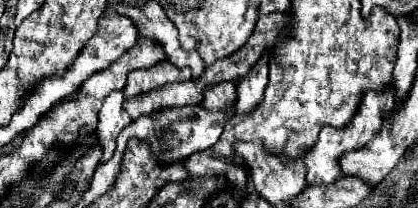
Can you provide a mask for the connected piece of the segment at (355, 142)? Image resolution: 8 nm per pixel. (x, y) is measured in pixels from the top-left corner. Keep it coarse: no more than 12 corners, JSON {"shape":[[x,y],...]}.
{"shape":[[395,85],[367,91],[343,129],[305,153],[307,183],[341,179],[339,157],[365,147],[395,105]]}

